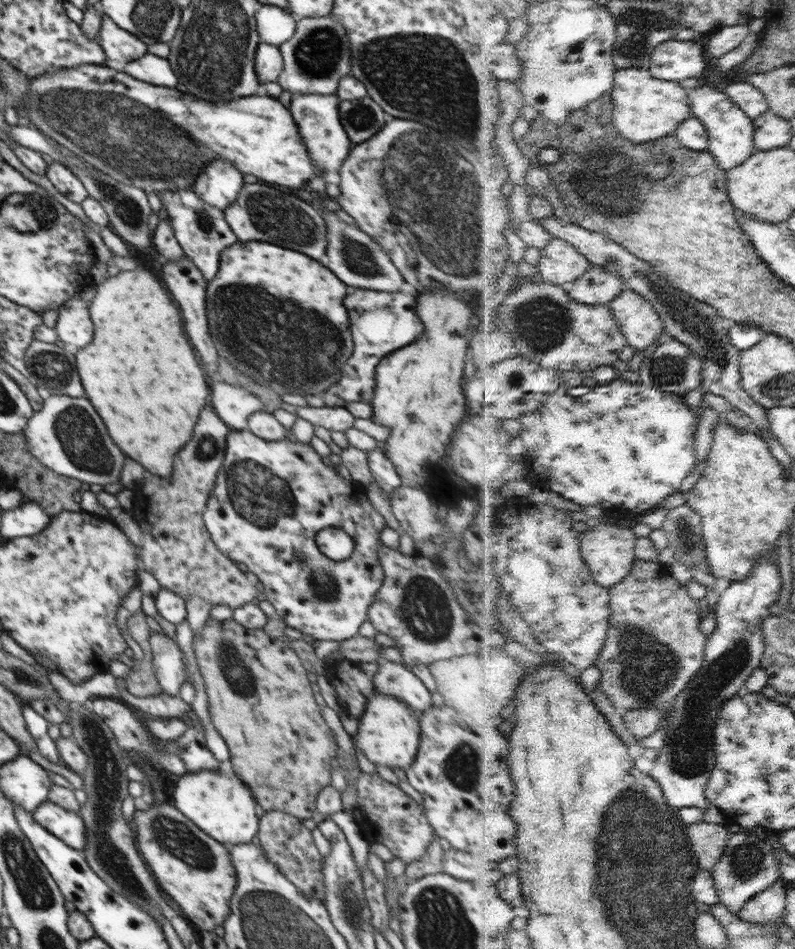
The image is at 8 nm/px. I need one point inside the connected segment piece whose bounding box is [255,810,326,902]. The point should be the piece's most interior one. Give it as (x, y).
(288, 843)

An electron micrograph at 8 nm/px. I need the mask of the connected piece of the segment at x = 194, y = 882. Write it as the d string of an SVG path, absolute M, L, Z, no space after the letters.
M153 804L147 810L136 810L133 816L133 829L139 854L144 858L145 864L161 890L164 890L180 906L180 910L184 912L186 919L190 920L196 932L214 931L216 926L224 924L226 917L230 915L230 899L238 882L236 870L232 866L230 849L202 832L175 806Z

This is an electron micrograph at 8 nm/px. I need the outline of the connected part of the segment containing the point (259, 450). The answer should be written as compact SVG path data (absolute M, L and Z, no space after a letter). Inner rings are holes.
M247 428L232 430L226 438L222 468L205 508L203 520L216 549L234 563L246 564L248 571L258 577L264 585L266 600L276 609L275 618L317 641L342 641L358 634L384 579L378 551L382 545L380 531L388 527L370 504L364 485L342 478L336 469L324 464L308 443L287 438L267 441ZM284 512L294 512L294 516L280 518ZM324 527L340 528L352 538L354 549L347 560L335 562L318 549L316 532Z

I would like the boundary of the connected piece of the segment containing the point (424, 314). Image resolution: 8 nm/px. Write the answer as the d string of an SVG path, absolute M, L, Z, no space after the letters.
M434 288L428 294L420 294L416 298L416 314L420 316L424 326L422 336L384 357L375 368L375 391L371 400L372 418L375 423L388 426L390 434L384 441L386 445L386 457L394 464L396 473L419 486L430 483L430 478L425 473L424 464L445 463L445 454L450 444L450 439L456 426L468 418L467 400L463 393L463 376L468 361L469 339L477 329L475 314L472 314L476 306L470 306L468 300L464 300L460 294L454 294L450 290Z

